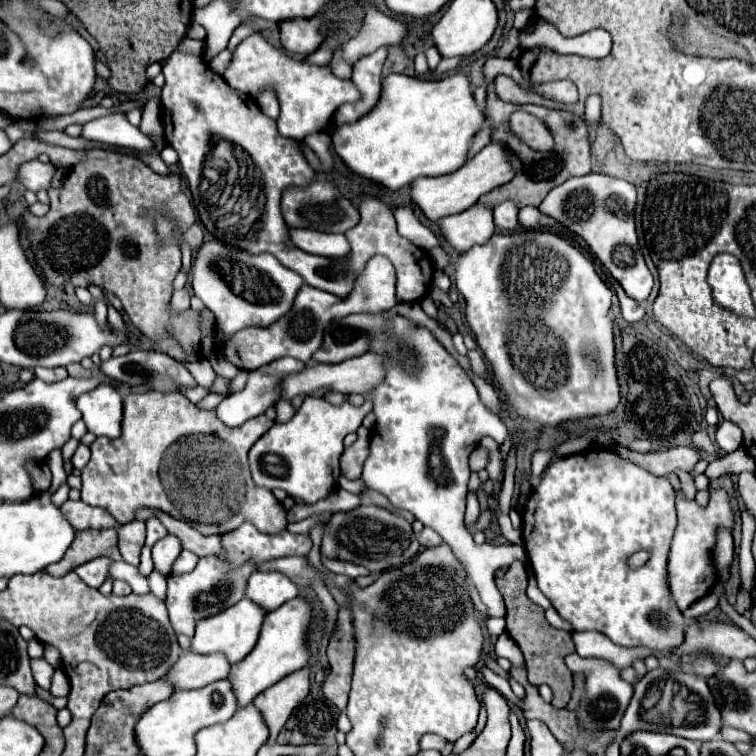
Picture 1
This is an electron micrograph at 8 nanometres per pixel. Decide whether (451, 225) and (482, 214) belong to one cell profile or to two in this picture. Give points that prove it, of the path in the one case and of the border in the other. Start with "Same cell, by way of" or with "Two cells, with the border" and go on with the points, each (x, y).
Same cell, by way of (466, 218)

